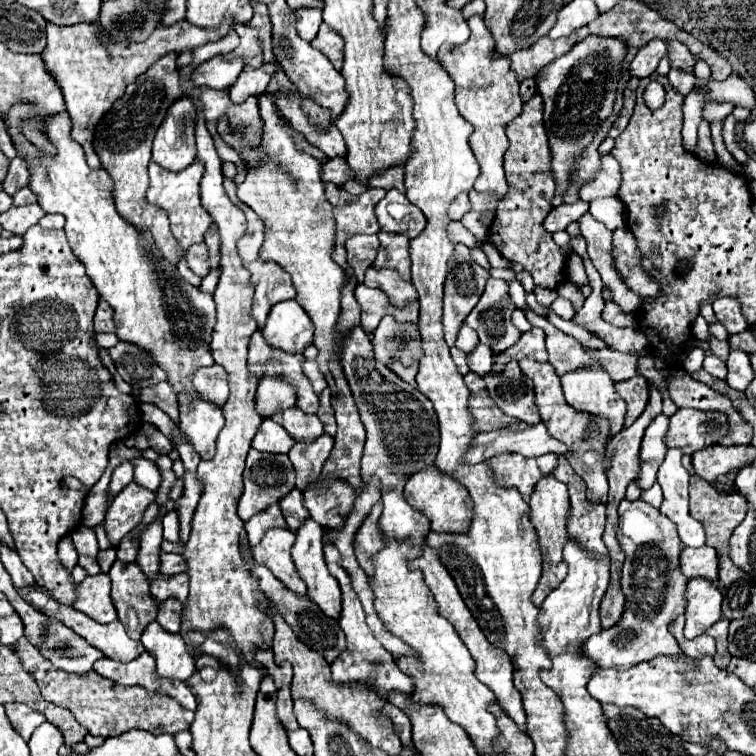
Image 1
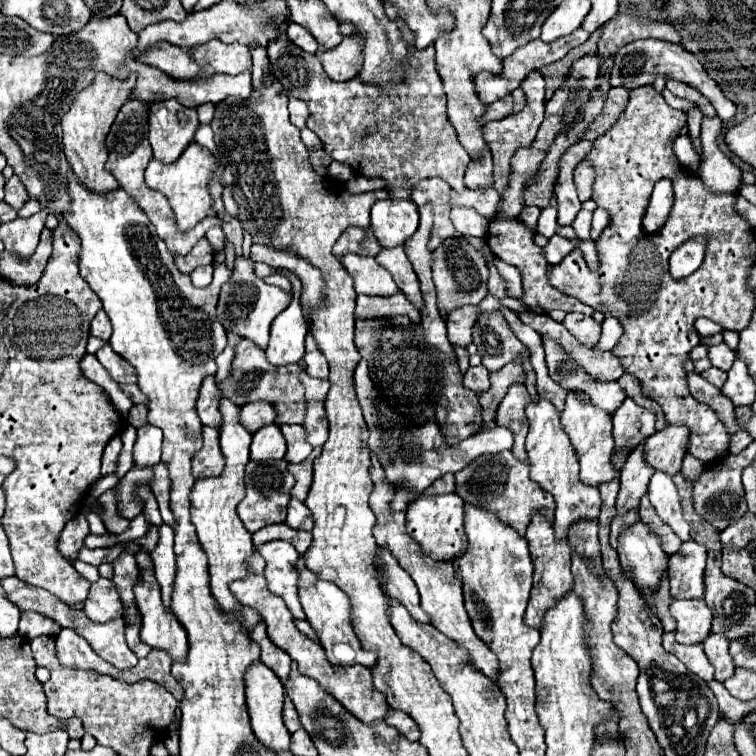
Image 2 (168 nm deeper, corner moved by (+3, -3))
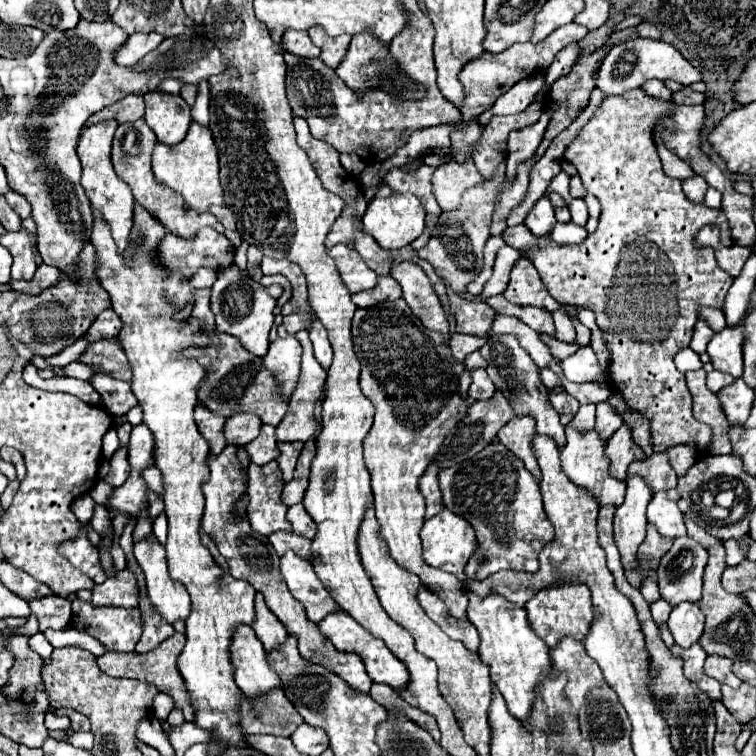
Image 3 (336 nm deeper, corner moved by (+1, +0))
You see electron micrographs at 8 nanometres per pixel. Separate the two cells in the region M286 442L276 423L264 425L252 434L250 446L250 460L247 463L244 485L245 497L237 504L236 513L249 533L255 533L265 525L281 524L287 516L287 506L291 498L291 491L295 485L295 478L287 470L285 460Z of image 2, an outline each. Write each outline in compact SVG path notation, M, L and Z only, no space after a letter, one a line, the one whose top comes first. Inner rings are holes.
M276 423L264 425L252 434L250 460L267 461L280 460L286 455L286 442Z
M280 460L252 461L247 463L244 485L245 497L237 504L236 513L249 533L255 533L265 525L281 524L287 516L287 506L291 498L291 491L295 485L295 478L287 470L288 462Z

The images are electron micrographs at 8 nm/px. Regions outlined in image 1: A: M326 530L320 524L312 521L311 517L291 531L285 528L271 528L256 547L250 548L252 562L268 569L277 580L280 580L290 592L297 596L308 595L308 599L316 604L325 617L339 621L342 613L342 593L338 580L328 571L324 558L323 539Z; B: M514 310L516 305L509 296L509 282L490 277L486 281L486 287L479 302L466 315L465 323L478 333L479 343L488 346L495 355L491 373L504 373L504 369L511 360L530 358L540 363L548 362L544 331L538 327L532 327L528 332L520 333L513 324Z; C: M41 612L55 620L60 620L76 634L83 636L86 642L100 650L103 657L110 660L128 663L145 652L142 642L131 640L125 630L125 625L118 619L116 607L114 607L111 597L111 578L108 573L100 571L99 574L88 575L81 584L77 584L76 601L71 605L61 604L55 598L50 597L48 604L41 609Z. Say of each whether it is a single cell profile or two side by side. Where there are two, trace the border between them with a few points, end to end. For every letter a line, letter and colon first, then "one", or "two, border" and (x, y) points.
A: two, border (295, 531), (290, 556), (297, 575), (304, 582), (306, 594)
B: two, border (521, 333), (513, 345), (495, 355)
C: two, border (70, 605), (102, 623), (117, 619)

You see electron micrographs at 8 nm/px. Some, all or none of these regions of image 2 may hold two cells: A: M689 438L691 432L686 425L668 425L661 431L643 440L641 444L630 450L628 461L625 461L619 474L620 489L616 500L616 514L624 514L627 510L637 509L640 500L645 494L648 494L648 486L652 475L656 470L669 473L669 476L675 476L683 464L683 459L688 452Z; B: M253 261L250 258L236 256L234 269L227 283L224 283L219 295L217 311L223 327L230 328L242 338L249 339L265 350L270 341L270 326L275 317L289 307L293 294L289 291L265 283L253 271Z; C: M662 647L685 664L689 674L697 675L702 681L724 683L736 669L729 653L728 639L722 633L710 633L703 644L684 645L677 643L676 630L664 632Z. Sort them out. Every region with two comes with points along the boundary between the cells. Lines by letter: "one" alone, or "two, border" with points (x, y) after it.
A: two, border (645, 440), (643, 457), (655, 470)
B: one
C: two, border (702, 644), (705, 656), (714, 668), (714, 679)

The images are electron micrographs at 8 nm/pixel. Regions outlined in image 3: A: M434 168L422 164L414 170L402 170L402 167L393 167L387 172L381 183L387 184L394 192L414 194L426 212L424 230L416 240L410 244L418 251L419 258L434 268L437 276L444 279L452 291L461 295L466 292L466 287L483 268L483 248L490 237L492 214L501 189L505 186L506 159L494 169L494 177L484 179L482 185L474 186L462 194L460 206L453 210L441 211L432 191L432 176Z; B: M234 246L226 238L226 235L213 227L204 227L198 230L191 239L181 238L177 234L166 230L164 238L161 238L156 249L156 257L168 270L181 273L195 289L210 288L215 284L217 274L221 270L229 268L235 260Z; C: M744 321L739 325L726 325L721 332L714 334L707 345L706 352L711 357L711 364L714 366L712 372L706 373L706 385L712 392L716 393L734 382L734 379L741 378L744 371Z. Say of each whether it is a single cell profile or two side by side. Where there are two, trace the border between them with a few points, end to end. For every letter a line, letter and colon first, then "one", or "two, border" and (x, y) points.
A: two, border (442, 211), (438, 215), (428, 240), (417, 250)
B: two, border (217, 273), (209, 268), (201, 268), (190, 281)
C: two, border (714, 369), (725, 371), (733, 379)

